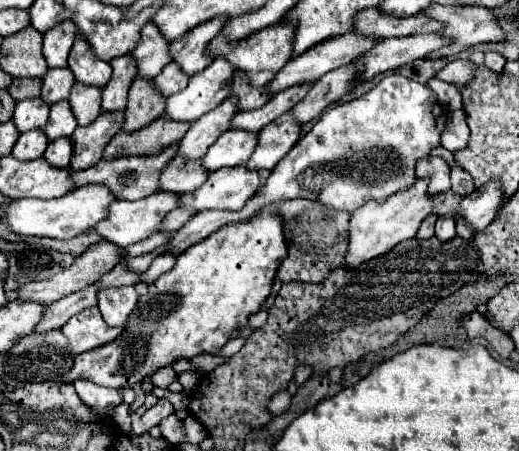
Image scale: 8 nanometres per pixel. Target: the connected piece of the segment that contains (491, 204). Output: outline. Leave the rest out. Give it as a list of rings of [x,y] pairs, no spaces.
[[[490,181],[488,185],[476,189],[472,195],[464,197],[456,215],[462,217],[472,231],[484,231],[500,211],[500,203],[502,187],[498,181]]]

